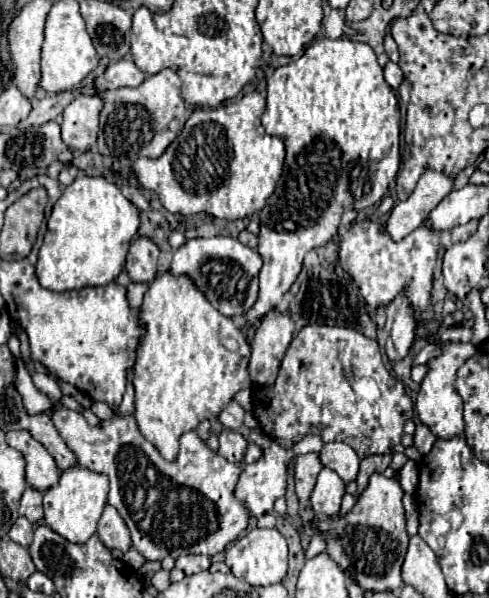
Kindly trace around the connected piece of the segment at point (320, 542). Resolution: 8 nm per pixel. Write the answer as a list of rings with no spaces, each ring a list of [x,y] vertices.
[[[323,533],[316,534],[310,542],[308,549],[305,551],[305,558],[310,559],[317,554],[326,550],[326,535]]]

